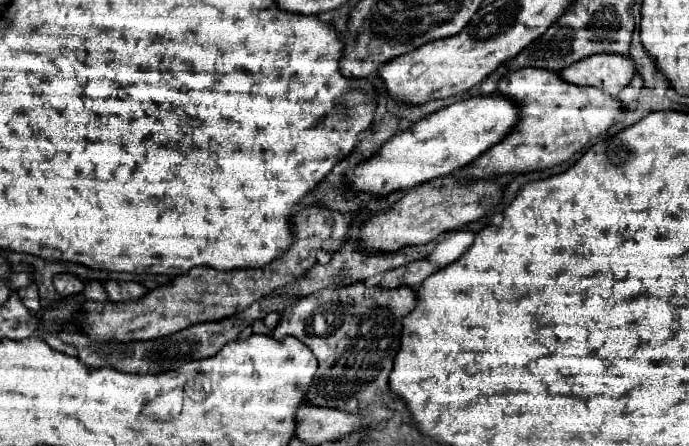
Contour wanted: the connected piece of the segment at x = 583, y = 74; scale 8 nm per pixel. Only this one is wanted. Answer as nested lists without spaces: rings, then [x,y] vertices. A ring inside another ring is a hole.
[[[595,54],[567,66],[559,76],[575,86],[595,86],[609,96],[617,96],[635,76],[633,60],[617,54]]]

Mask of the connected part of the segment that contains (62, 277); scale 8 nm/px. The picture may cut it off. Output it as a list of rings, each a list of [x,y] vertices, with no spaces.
[[[59,274],[53,278],[53,284],[61,296],[71,296],[71,294],[81,294],[83,292],[83,282],[75,278],[73,274]]]

